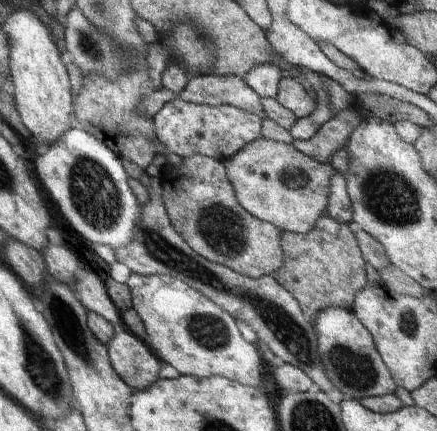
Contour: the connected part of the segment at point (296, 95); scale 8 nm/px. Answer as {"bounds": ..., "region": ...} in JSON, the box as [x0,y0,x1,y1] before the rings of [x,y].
{"bounds":[275,77,318,119],"region":[[[292,77],[280,78],[278,89],[275,100],[291,110],[298,119],[308,117],[317,108],[318,102],[309,98],[307,90]]]}

